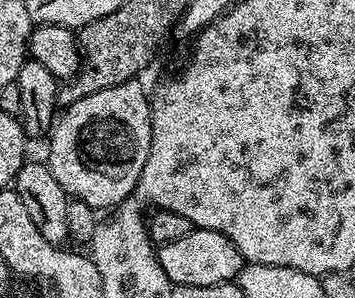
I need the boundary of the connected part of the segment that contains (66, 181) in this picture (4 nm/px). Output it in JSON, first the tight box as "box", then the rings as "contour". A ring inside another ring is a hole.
{"box":[48,78,152,210],"contour":[[[135,78],[128,82],[120,82],[120,86],[108,86],[61,109],[48,136],[48,163],[52,175],[55,176],[56,182],[60,182],[67,197],[84,202],[96,210],[113,210],[132,195],[144,170],[144,162],[148,162],[148,150],[152,146],[150,97],[147,89],[142,89],[142,82],[141,79]]]}

